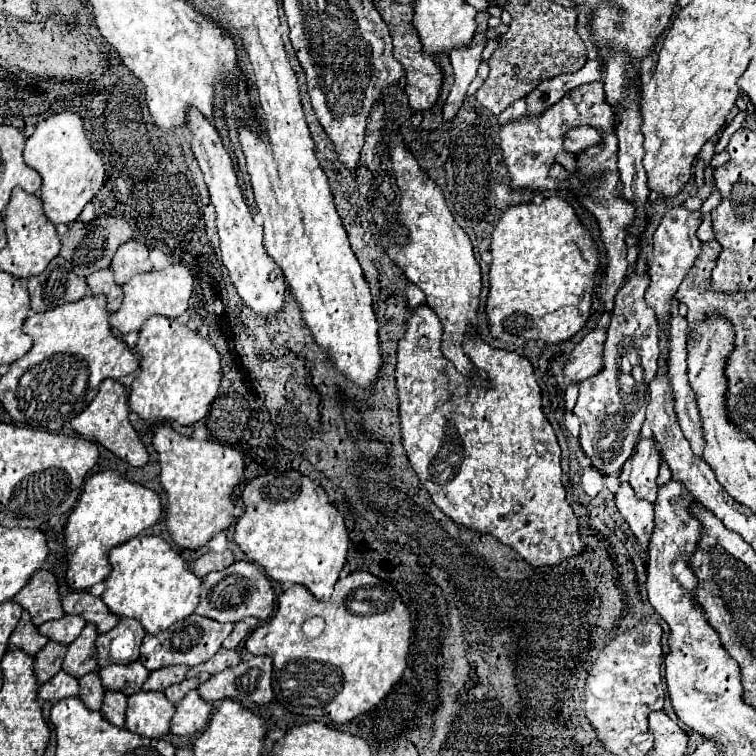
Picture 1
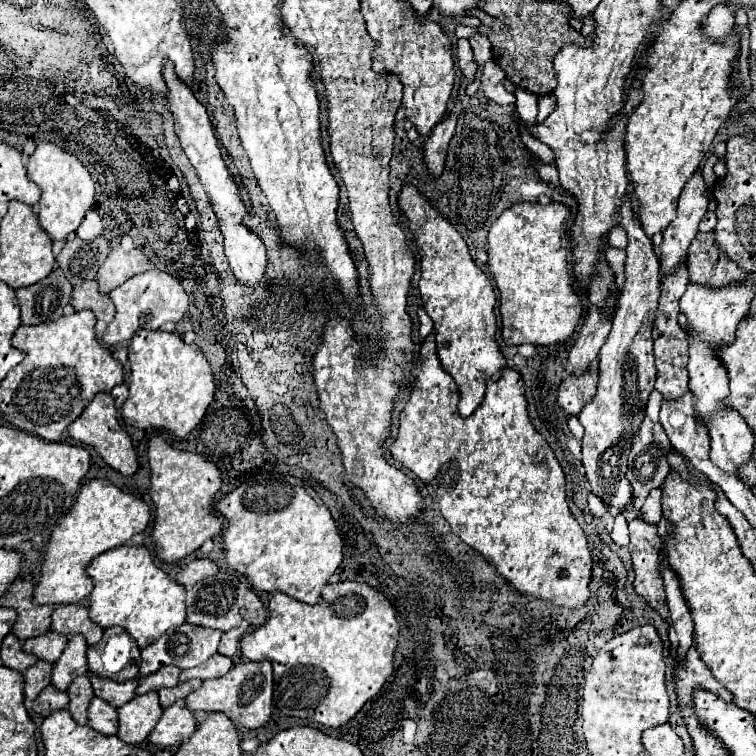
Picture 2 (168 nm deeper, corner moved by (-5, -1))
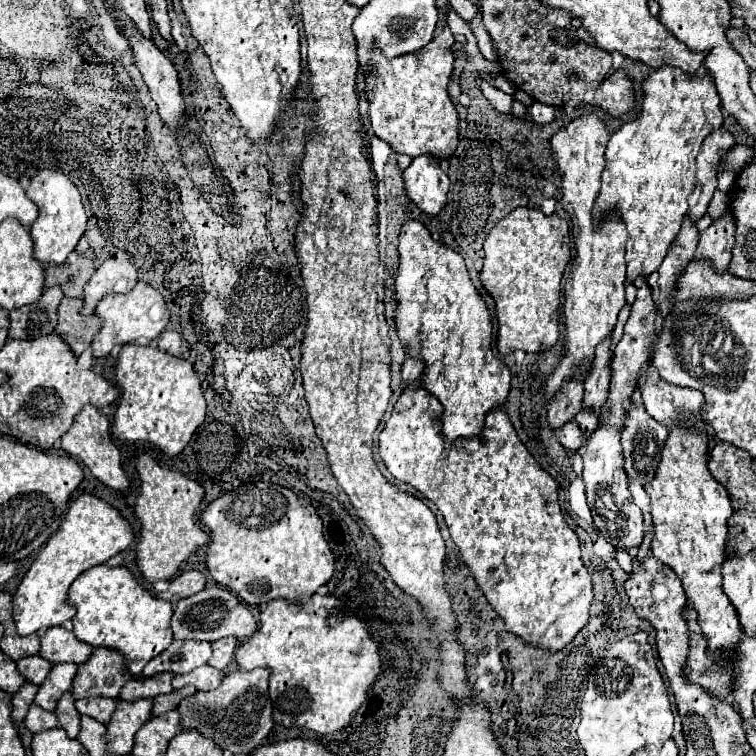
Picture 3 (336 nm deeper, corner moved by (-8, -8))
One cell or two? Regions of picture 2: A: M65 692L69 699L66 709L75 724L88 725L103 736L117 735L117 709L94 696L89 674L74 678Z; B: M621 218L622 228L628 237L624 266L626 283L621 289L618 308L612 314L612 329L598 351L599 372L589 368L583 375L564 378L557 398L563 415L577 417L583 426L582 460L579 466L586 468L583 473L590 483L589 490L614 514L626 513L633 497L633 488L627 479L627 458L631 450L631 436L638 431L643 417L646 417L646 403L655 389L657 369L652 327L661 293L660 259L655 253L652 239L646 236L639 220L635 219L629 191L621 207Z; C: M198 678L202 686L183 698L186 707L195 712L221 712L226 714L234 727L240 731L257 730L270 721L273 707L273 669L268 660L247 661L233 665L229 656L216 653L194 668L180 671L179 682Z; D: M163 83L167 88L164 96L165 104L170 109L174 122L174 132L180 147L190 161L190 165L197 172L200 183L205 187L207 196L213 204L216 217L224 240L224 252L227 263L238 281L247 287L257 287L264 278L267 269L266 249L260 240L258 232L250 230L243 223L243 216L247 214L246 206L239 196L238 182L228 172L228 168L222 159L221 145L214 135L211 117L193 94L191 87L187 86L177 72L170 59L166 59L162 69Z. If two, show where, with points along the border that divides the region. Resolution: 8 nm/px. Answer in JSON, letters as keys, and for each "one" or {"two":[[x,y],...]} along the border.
{"A":{"two":[[95,697],[86,708],[87,724]]},"B":{"two":[[598,372],[595,393],[577,417]]},"C":{"two":[[233,665],[223,675],[203,681]]},"D":"one"}

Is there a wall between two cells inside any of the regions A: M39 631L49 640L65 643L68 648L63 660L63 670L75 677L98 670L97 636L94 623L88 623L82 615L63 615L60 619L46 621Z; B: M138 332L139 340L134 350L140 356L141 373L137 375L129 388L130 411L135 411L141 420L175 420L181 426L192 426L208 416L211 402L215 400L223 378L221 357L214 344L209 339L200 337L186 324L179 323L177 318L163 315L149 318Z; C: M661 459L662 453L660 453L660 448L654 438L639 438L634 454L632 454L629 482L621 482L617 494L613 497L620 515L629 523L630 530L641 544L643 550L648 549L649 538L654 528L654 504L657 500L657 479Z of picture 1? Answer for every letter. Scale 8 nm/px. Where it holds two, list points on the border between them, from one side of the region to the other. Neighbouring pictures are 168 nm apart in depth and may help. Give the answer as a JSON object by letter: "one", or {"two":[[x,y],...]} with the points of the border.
{"A":{"two":[[87,622],[78,634],[68,646]]},"B":"one","C":{"two":[[628,482],[638,498],[646,499],[653,504]]}}

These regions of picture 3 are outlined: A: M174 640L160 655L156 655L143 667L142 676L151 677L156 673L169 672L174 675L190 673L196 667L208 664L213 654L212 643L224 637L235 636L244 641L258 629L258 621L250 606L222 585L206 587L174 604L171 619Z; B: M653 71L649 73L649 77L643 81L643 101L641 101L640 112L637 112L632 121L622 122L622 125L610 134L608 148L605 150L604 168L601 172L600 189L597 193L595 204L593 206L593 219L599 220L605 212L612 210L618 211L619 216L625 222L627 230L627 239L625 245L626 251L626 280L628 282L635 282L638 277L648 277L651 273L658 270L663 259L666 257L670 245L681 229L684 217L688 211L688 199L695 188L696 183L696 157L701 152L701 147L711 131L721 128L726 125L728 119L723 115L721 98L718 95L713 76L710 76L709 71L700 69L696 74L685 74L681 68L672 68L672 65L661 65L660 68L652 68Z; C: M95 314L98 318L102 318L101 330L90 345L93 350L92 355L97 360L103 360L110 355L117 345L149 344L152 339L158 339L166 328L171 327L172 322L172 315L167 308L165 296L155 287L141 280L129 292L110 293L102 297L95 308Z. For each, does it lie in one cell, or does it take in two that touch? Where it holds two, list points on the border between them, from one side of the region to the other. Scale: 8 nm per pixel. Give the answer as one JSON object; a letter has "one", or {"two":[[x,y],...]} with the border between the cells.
{"A":{"two":[[174,639],[196,639],[211,643]]},"B":"one","C":"one"}

